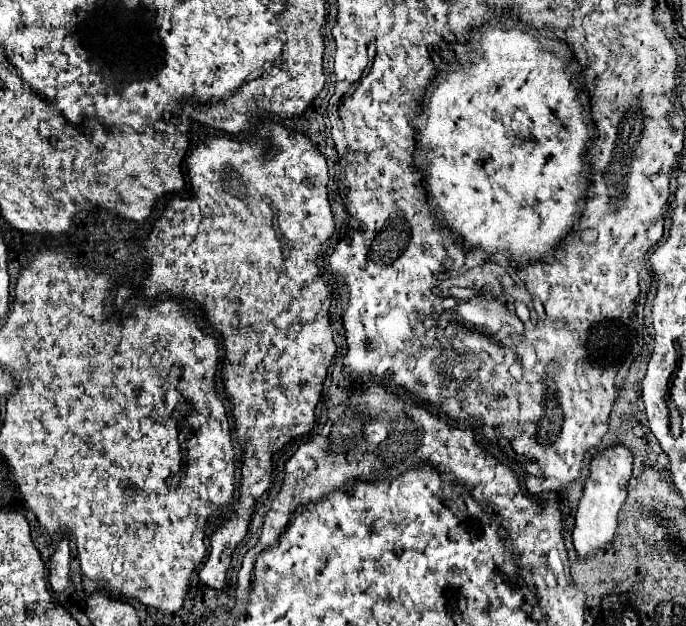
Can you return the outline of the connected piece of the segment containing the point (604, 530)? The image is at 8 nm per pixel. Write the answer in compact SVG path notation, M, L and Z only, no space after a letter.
M624 446L608 448L592 458L590 478L586 480L584 496L576 512L576 526L572 532L578 558L588 558L598 554L614 540L618 528L618 512L626 502L626 486L630 480L630 472L632 472L632 454Z

